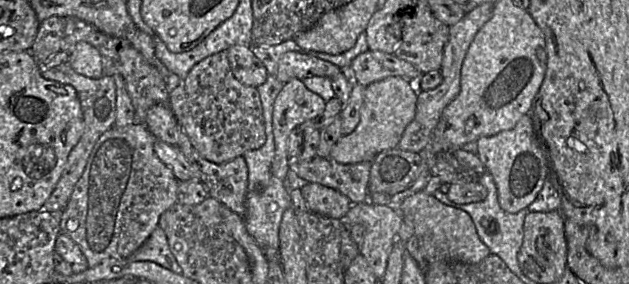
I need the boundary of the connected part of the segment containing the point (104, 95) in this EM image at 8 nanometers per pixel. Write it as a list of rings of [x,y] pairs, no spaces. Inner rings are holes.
[[[68,63],[60,64],[48,69],[41,68],[40,72],[41,76],[45,79],[72,86],[77,92],[83,112],[84,130],[82,136],[70,152],[64,171],[54,191],[42,208],[42,210],[51,213],[62,213],[70,200],[75,185],[84,172],[88,159],[98,139],[115,126],[117,116],[116,85],[113,78],[110,76],[102,75],[100,78],[90,78],[78,74]]]

